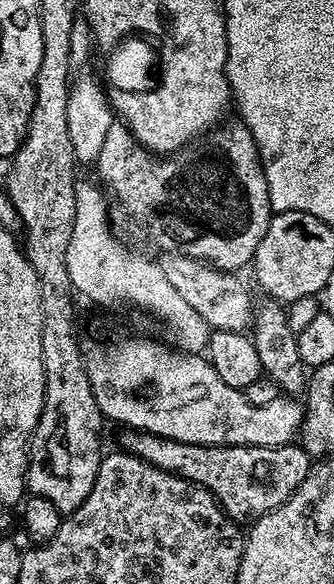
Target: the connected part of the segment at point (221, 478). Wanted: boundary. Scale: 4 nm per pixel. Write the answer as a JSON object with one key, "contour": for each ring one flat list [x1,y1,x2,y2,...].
{"contour":[[129,429,121,437,120,448,133,457,143,459,168,473,176,473,183,480,207,489,217,504,238,523,248,522,273,509,278,509,300,487,303,479,307,479,311,468,310,457,297,443,272,447,268,445,196,445,176,441,170,437,161,437,158,433,146,433,143,429]]}

